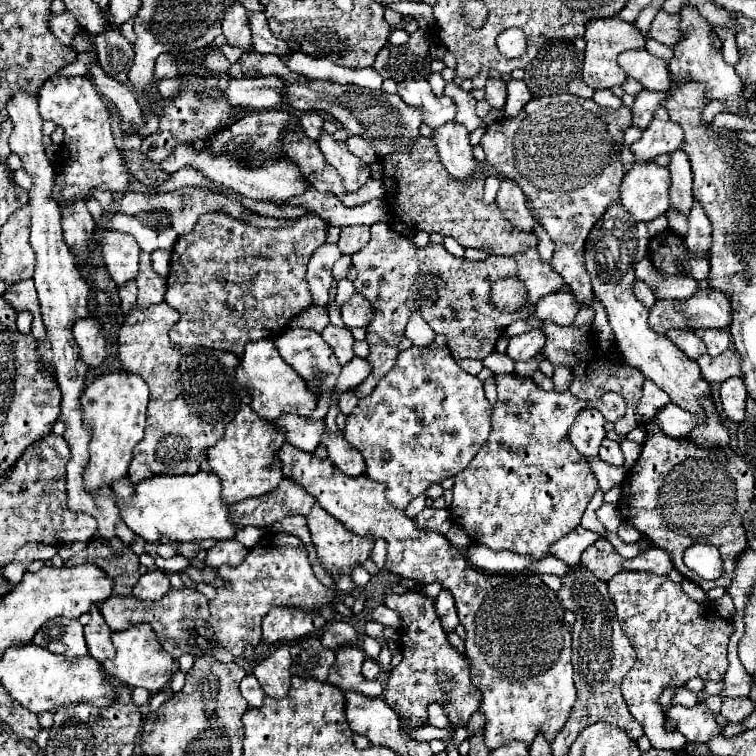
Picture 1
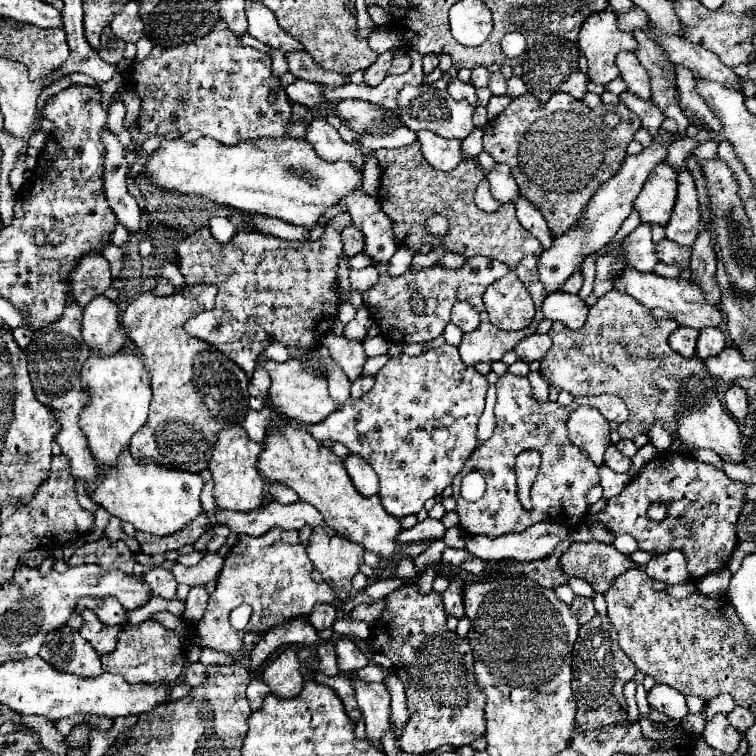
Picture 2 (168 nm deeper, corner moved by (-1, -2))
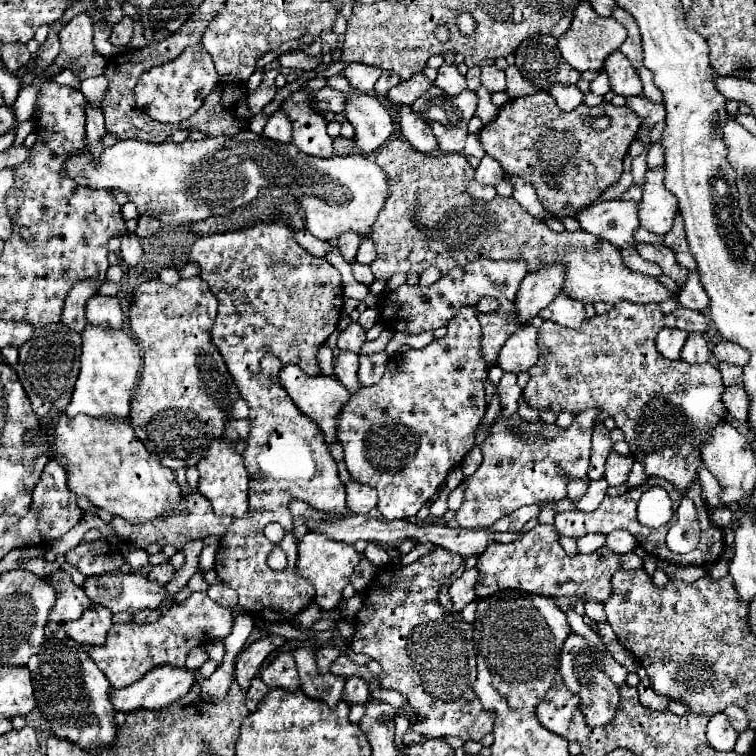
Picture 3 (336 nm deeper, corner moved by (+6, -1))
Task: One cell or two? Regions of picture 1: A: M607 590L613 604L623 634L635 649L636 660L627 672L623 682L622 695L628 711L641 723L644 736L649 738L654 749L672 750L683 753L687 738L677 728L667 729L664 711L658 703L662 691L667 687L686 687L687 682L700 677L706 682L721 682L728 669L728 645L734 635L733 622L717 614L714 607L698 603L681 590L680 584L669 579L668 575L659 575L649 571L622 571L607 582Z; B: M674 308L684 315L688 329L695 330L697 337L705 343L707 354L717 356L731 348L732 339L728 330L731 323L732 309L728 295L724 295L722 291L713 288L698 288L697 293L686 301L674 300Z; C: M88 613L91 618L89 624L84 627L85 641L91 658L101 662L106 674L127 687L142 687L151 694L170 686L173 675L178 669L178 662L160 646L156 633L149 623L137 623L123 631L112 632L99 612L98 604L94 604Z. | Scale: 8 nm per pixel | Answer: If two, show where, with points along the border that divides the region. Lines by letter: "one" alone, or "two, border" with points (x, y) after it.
A: one
B: two, border (695, 330), (698, 328), (724, 328), (727, 330)
C: two, border (112, 632), (111, 643), (115, 654), (110, 658), (106, 658), (102, 663)

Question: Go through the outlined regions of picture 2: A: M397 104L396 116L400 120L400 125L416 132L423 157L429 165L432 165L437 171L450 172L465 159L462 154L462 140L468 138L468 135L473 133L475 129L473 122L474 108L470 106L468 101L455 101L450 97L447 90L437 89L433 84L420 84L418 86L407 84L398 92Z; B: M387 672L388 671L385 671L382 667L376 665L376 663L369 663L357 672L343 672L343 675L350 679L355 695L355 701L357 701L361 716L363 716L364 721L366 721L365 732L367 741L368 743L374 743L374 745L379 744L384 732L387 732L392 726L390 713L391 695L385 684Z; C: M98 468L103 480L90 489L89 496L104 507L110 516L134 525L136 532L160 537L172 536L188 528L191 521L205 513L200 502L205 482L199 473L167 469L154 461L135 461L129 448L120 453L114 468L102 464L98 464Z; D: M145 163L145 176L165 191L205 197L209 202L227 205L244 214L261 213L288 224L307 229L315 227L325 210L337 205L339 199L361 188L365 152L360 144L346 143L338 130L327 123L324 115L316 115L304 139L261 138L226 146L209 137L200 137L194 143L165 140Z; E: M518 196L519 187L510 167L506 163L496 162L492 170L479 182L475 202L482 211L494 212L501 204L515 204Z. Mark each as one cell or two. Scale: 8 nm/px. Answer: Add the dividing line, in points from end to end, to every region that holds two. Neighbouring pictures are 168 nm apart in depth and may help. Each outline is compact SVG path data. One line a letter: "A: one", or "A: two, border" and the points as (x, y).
A: two, border (416, 132), (420, 129), (427, 129), (447, 138), (454, 137), (461, 140)
B: two, border (357, 672), (356, 674), (363, 680), (384, 682)
C: one
D: two, border (305, 137), (320, 157), (331, 161), (339, 159), (348, 161), (361, 171)
E: two, border (485, 177), (488, 181), (490, 194), (501, 203)

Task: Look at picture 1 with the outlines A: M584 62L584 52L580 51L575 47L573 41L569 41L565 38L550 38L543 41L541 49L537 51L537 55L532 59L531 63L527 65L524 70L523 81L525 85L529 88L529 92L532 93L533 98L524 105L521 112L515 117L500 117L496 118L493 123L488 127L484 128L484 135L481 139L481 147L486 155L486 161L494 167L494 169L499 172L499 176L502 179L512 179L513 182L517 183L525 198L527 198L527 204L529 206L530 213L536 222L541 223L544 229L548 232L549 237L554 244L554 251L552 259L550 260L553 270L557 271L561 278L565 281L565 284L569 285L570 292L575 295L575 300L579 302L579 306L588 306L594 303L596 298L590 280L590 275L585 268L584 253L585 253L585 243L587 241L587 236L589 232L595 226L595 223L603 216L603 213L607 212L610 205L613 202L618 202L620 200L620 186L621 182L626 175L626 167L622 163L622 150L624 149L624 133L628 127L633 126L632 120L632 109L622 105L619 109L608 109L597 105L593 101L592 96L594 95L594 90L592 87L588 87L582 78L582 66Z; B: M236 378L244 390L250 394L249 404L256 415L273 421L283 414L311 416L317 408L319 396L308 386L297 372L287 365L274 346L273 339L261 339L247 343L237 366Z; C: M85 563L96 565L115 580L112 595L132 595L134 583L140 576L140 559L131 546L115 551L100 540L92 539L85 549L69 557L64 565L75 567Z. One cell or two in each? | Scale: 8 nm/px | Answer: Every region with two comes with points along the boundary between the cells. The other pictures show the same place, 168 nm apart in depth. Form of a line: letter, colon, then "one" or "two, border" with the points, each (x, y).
A: two, border (533, 97), (569, 92), (583, 98), (592, 98)
B: one
C: one

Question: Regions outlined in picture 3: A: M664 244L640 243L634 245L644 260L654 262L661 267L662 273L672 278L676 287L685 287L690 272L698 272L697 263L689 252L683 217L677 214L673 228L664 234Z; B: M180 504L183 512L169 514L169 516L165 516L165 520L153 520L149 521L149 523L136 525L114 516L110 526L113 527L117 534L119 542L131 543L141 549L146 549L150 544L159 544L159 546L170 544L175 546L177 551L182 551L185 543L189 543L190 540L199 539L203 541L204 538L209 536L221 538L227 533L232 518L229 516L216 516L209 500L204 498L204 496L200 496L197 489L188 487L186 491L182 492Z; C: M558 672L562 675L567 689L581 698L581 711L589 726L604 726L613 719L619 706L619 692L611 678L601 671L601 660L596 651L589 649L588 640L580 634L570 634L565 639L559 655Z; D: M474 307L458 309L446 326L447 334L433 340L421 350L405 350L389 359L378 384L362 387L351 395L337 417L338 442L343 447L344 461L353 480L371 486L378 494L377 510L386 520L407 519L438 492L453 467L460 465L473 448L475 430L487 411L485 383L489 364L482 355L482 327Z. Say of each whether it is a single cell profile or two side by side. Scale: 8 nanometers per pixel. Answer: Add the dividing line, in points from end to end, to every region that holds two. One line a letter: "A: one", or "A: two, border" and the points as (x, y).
A: two, border (664, 242), (672, 251), (675, 260), (689, 272)
B: one
C: one
D: one

